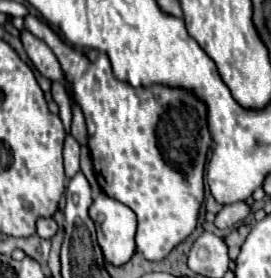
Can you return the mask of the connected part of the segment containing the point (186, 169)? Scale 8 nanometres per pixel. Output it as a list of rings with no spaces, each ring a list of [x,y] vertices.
[[[27,16],[25,26],[37,38],[45,40],[47,46],[55,52],[65,80],[71,86],[69,98],[83,110],[87,132],[89,132],[89,150],[93,160],[93,172],[97,176],[103,192],[129,206],[137,214],[137,252],[145,256],[149,262],[163,260],[177,244],[185,242],[197,226],[199,210],[203,204],[203,170],[207,162],[207,152],[211,146],[211,132],[207,124],[207,106],[187,88],[171,88],[163,84],[151,84],[135,88],[127,82],[121,82],[111,72],[109,58],[101,52],[95,62],[87,58],[87,54],[75,50],[65,44],[59,34],[55,34],[45,22],[37,20],[37,16]]]

